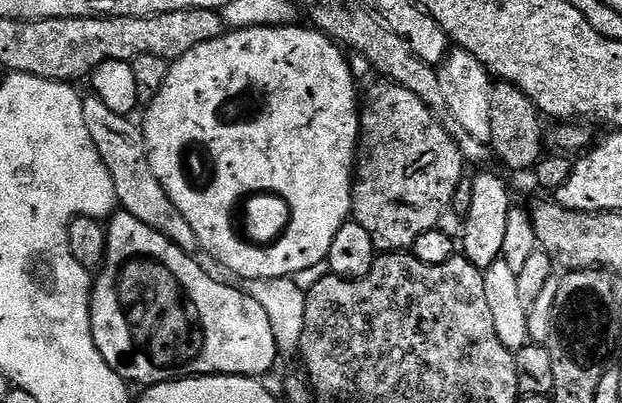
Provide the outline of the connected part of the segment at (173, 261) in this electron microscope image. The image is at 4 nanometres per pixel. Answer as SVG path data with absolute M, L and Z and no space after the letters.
M121 211L115 212L109 218L105 226L106 231L106 258L102 266L97 270L92 281L92 320L94 323L94 342L104 355L104 363L116 371L116 375L123 377L127 383L134 381L138 387L149 387L159 385L165 381L178 381L181 377L253 377L255 379L265 378L265 373L280 361L276 338L272 333L272 323L269 321L268 312L256 303L254 298L250 298L242 291L234 291L223 284L216 283L215 280L208 279L196 267L191 254L180 251L176 243L164 239L164 235L159 237L146 237L146 227L136 219L136 215L128 215Z

